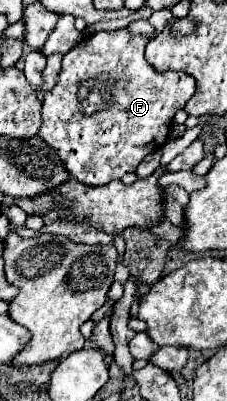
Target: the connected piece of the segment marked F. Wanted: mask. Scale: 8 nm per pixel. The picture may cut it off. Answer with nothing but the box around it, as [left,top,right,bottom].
[39,28,195,186]

